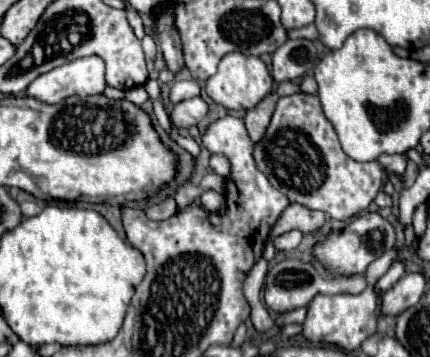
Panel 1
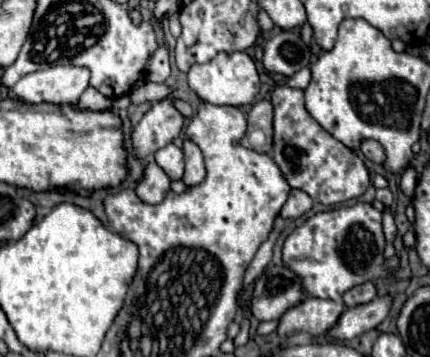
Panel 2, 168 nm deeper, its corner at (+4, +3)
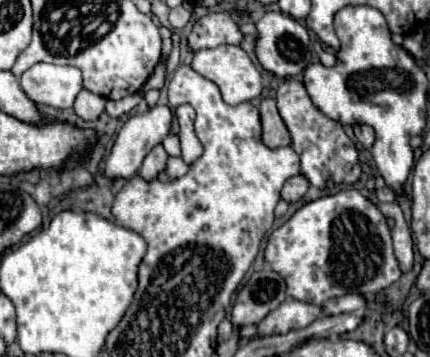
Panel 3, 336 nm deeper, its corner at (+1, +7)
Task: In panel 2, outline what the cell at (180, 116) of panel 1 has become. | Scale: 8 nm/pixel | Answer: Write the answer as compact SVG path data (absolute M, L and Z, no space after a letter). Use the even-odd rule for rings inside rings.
M171 99L155 103L133 129L133 145L139 157L155 153L155 149L171 143L183 129L185 117Z

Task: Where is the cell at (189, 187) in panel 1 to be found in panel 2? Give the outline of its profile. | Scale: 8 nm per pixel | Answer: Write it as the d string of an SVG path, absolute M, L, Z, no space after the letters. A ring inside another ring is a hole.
M169 143L165 147L161 147L159 151L155 151L155 163L167 173L167 177L171 181L179 181L183 177L183 171L185 171L185 165L183 165L183 151Z

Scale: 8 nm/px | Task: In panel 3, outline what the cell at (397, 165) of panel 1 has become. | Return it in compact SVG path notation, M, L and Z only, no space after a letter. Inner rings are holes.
M354 123L354 125L352 125L352 129L354 129L356 139L358 139L364 147L372 147L372 143L374 143L374 129L372 129L370 125Z

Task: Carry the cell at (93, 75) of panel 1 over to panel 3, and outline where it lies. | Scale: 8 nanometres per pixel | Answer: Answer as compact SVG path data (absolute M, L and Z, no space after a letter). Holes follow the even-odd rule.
M36 63L22 73L20 87L34 103L68 109L82 89L82 73L70 65Z

